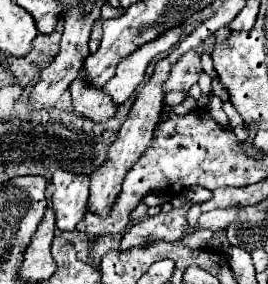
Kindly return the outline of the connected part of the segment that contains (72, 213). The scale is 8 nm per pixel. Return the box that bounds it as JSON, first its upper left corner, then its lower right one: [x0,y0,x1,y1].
[52,170,90,232]

